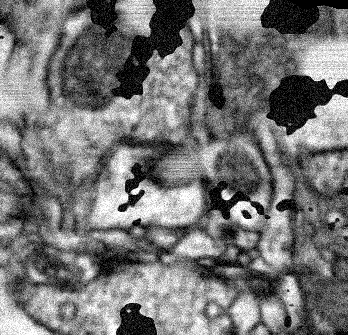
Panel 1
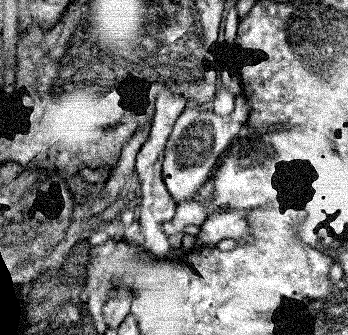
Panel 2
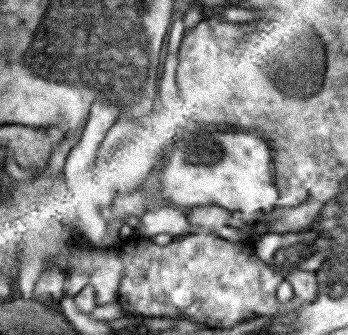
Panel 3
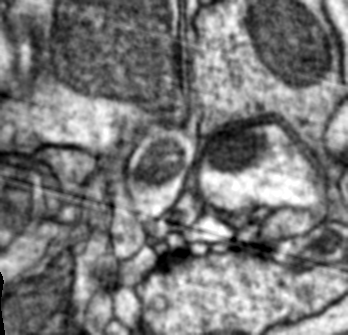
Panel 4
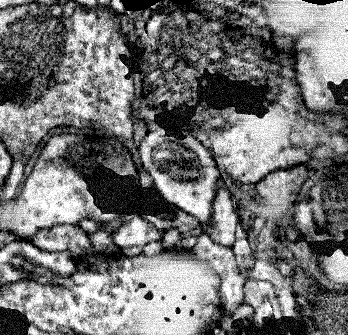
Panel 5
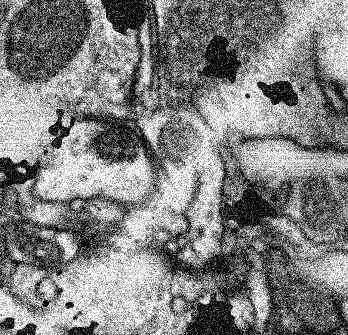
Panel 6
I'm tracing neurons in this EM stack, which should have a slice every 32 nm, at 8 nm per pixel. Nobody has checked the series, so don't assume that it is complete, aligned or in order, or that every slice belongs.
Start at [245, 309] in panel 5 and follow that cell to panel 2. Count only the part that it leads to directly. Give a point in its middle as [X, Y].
[129, 333]

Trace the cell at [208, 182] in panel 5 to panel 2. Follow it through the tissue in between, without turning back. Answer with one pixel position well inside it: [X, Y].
[201, 135]

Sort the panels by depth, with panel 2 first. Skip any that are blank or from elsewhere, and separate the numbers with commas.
2, 3, 6, 1, 4, 5

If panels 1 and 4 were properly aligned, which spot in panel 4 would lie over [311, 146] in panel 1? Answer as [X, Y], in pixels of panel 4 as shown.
[85, 139]

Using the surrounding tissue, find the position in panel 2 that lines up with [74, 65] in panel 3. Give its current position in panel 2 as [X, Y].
[104, 89]

